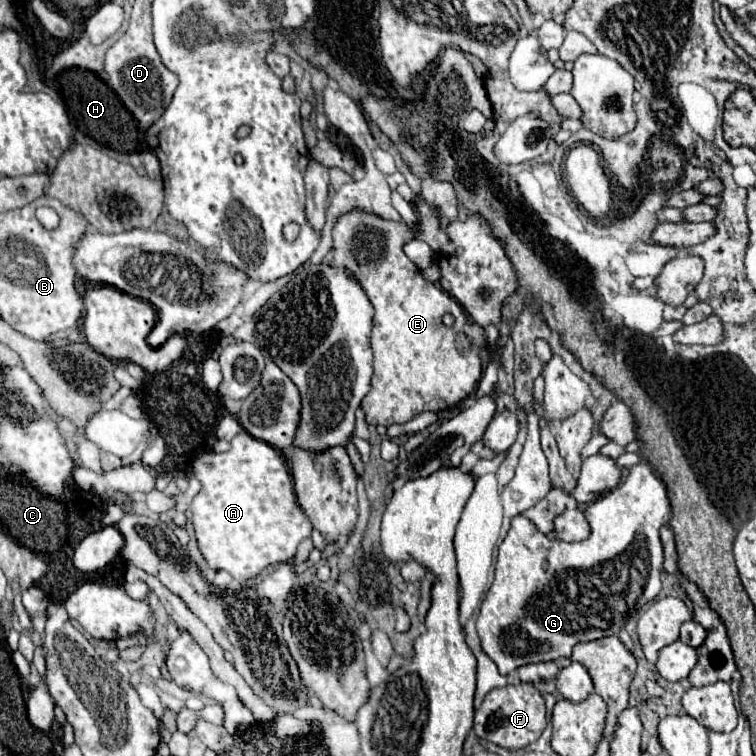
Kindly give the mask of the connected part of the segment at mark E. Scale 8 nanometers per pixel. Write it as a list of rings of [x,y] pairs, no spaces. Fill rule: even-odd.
[[[349,212],[337,220],[333,238],[335,254],[331,264],[347,268],[363,284],[363,290],[375,306],[371,336],[373,378],[371,390],[361,402],[367,424],[403,424],[425,410],[437,414],[465,400],[481,378],[485,328],[469,322],[463,308],[447,292],[423,280],[419,268],[401,250],[409,240],[407,224],[389,222],[373,214]],[[373,248],[383,248],[383,252],[379,254]],[[443,314],[455,318],[451,328],[441,324]],[[461,330],[473,338],[473,348],[463,356],[455,348],[455,334]]]

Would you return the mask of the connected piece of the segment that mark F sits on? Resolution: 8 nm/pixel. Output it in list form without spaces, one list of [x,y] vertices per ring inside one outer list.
[[[509,684],[503,688],[491,690],[483,704],[475,712],[473,732],[477,738],[493,742],[507,750],[521,750],[527,744],[539,740],[545,730],[545,706],[539,690],[533,684]]]

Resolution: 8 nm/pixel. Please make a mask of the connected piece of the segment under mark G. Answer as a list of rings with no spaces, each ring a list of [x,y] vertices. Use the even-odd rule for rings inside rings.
[[[641,460],[617,488],[601,494],[587,506],[585,516],[591,526],[591,536],[583,542],[549,540],[525,516],[515,516],[511,522],[509,534],[499,546],[495,582],[485,596],[477,618],[481,646],[503,676],[527,664],[571,656],[577,642],[617,636],[621,626],[625,626],[645,602],[651,602],[661,592],[659,576],[663,568],[663,546],[659,530],[669,524],[671,502],[657,468],[651,462]]]

